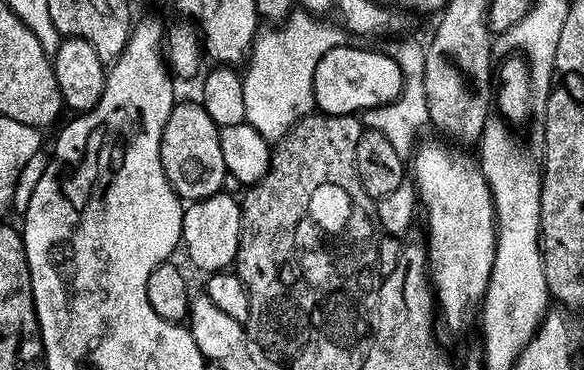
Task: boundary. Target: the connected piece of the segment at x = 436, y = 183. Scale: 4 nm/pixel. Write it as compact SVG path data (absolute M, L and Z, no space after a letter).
M422 143L413 152L412 180L417 188L417 202L423 208L426 206L424 242L436 307L441 318L442 315L446 318L447 325L458 331L470 315L470 306L486 297L496 253L498 223L494 219L490 186L477 158L462 159L454 153L453 146L442 143Z

